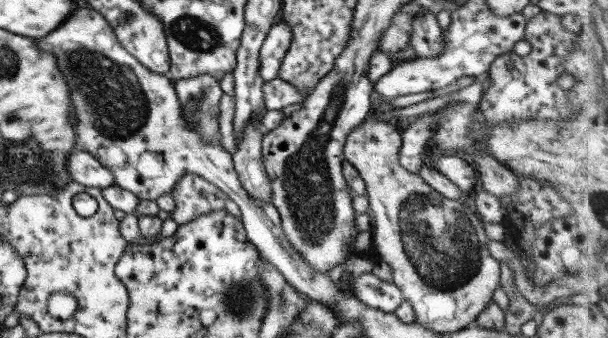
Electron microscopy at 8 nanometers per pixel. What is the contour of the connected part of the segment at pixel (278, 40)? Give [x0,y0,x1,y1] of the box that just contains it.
[260,20,291,82]

